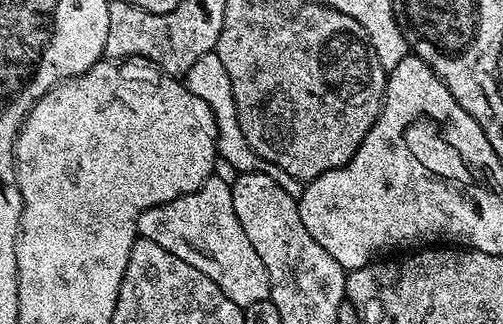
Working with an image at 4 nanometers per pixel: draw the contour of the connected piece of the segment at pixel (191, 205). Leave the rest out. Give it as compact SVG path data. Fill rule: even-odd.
M217 177L208 178L195 192L141 211L137 216L137 233L159 244L159 248L167 248L171 256L179 256L191 268L199 268L199 272L223 288L233 303L244 308L259 300L269 300L269 277L259 252L251 248L247 232L239 224L239 216L235 216L232 185Z

